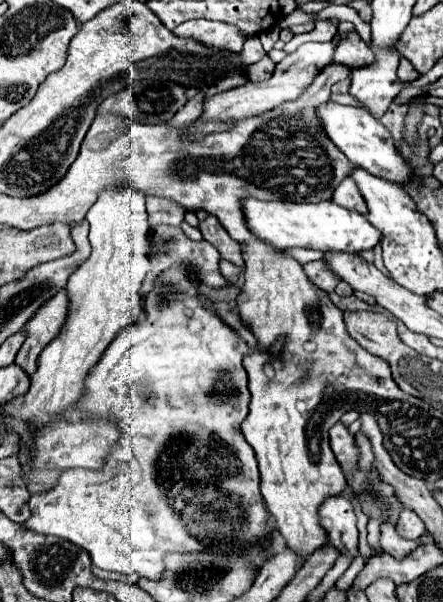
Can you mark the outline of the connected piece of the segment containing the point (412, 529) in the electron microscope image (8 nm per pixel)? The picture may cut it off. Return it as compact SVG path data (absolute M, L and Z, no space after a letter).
M403 509L403 513L399 515L399 521L395 525L395 531L403 539L417 539L419 535L425 533L425 525L423 525L423 521L413 511Z

